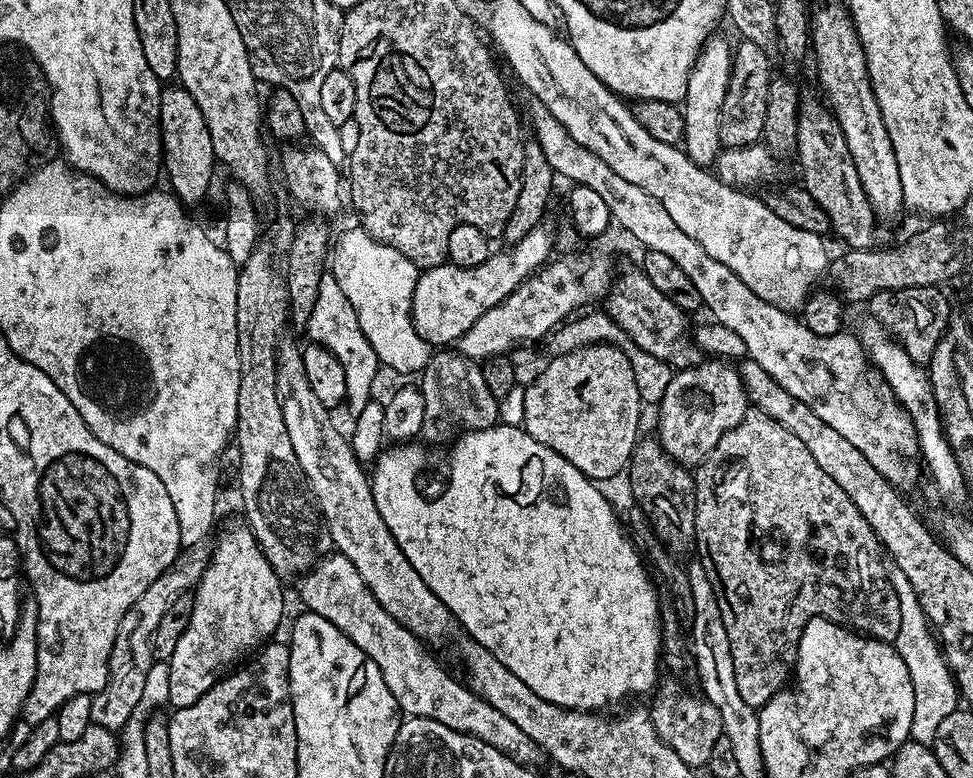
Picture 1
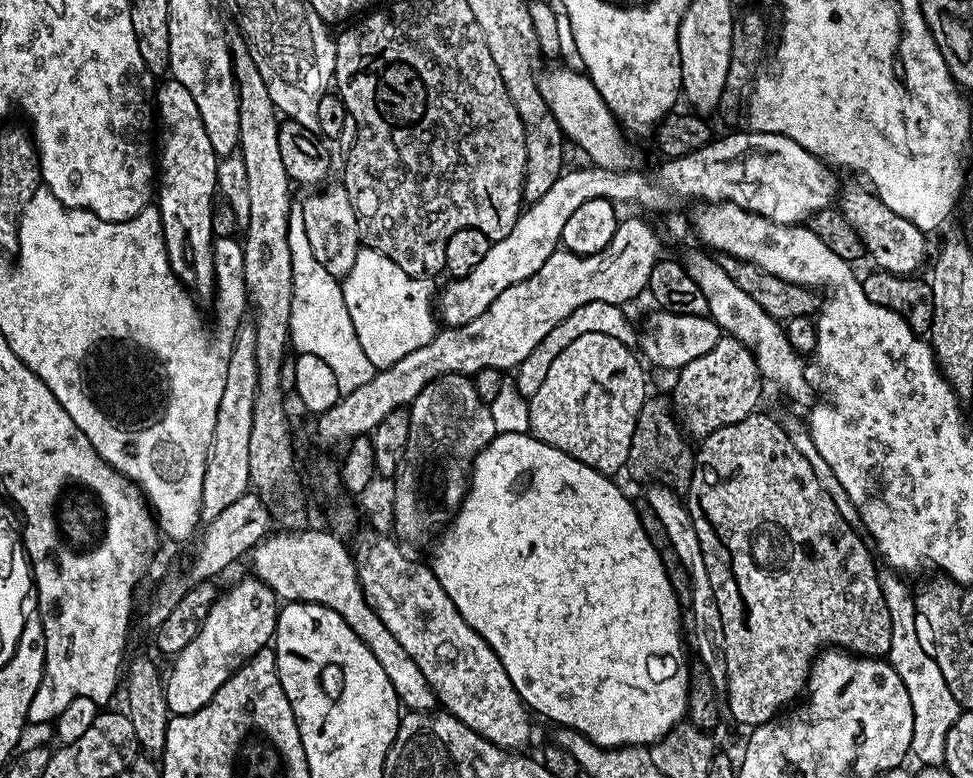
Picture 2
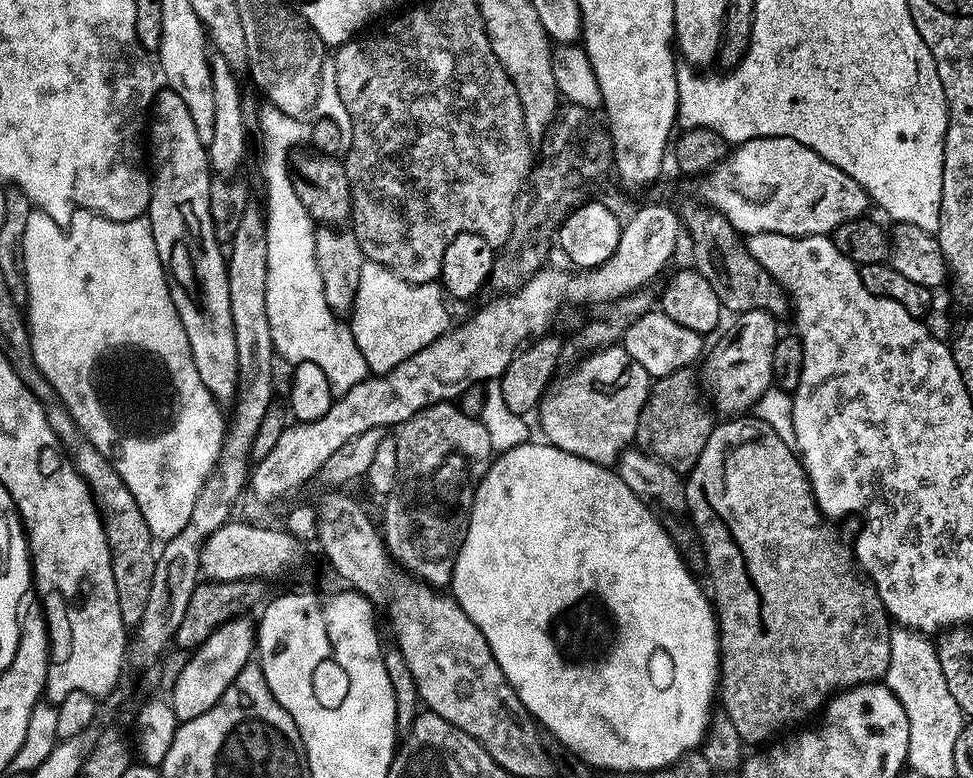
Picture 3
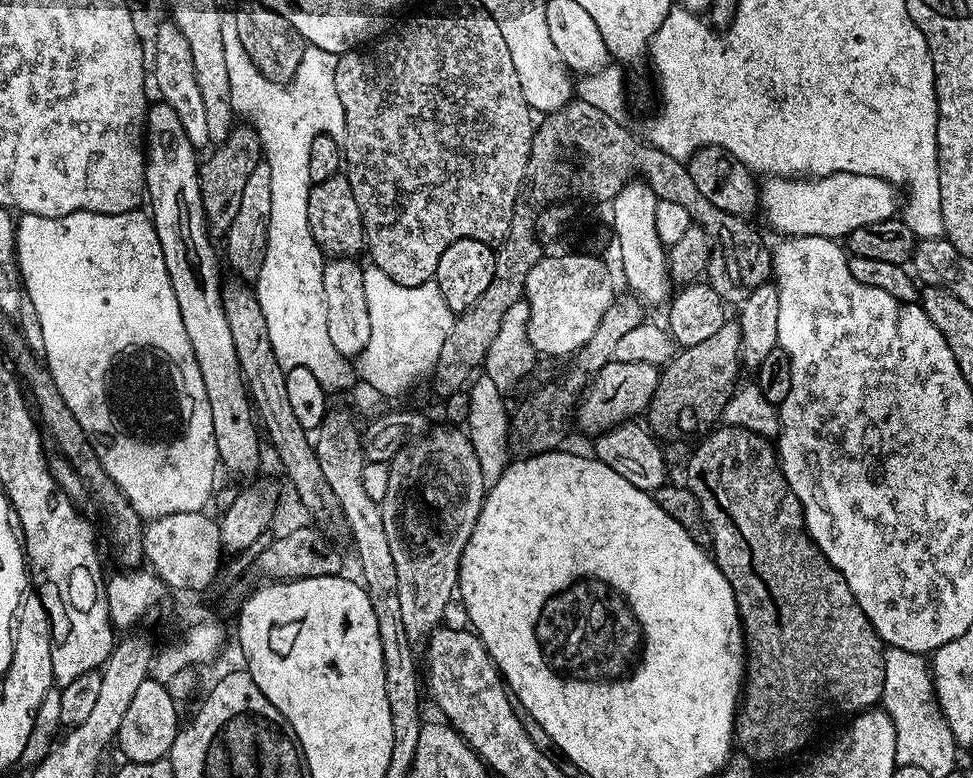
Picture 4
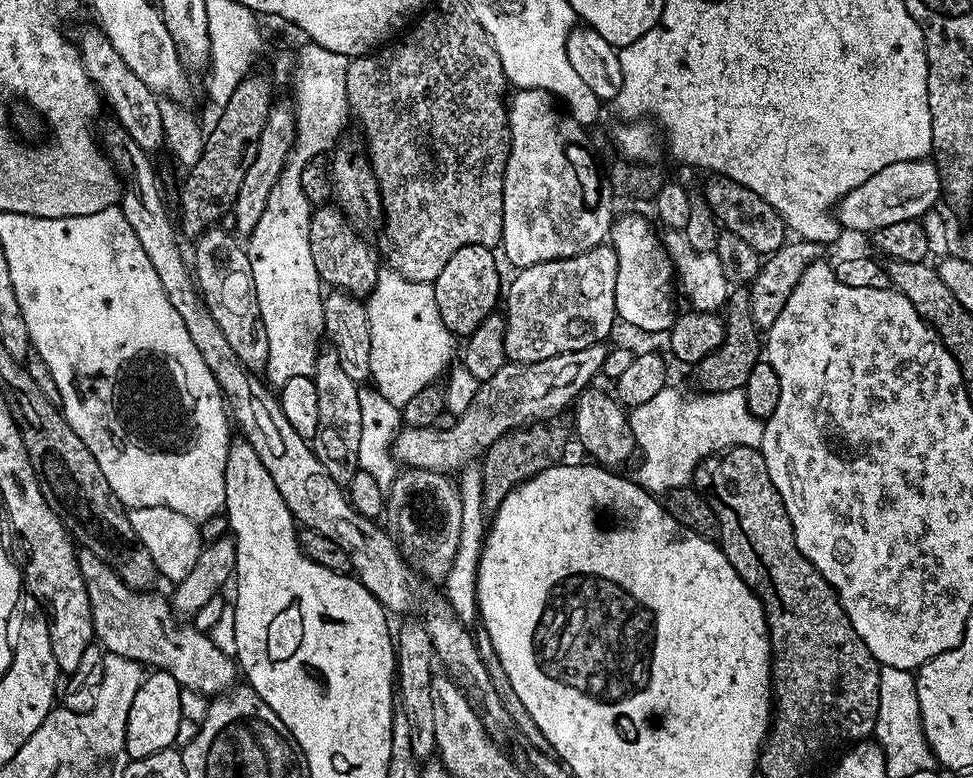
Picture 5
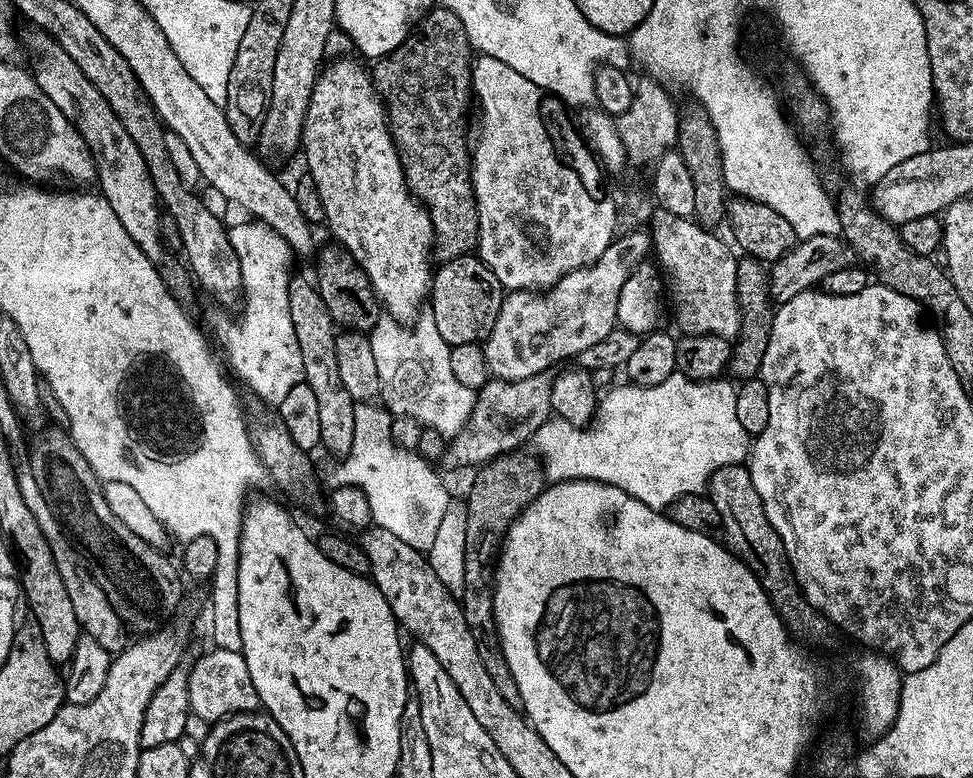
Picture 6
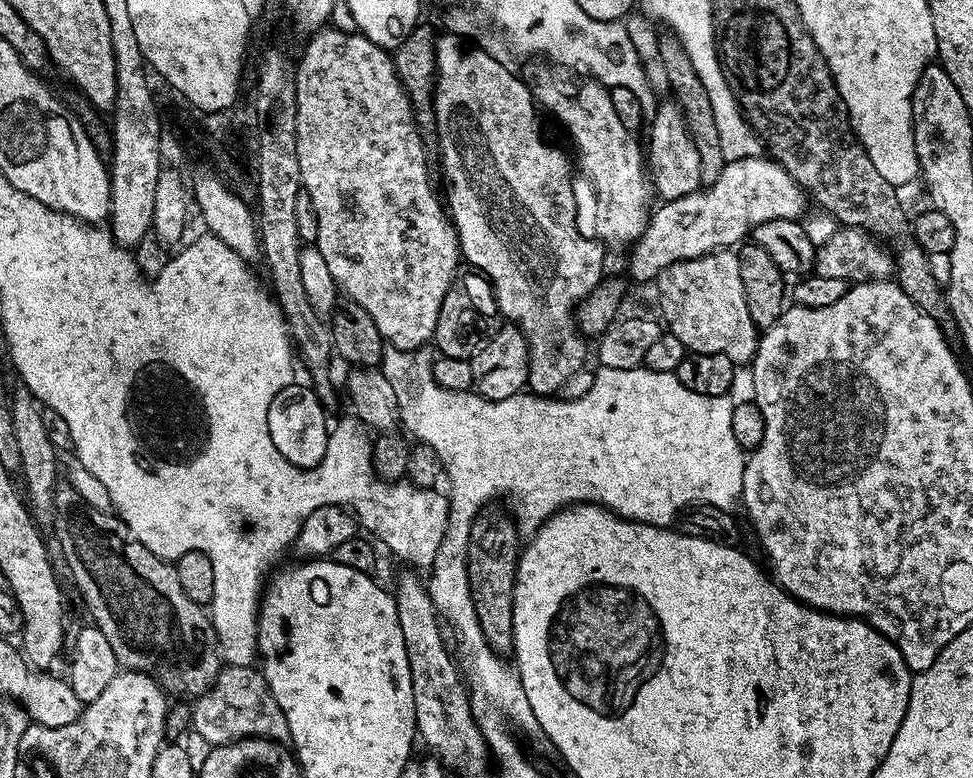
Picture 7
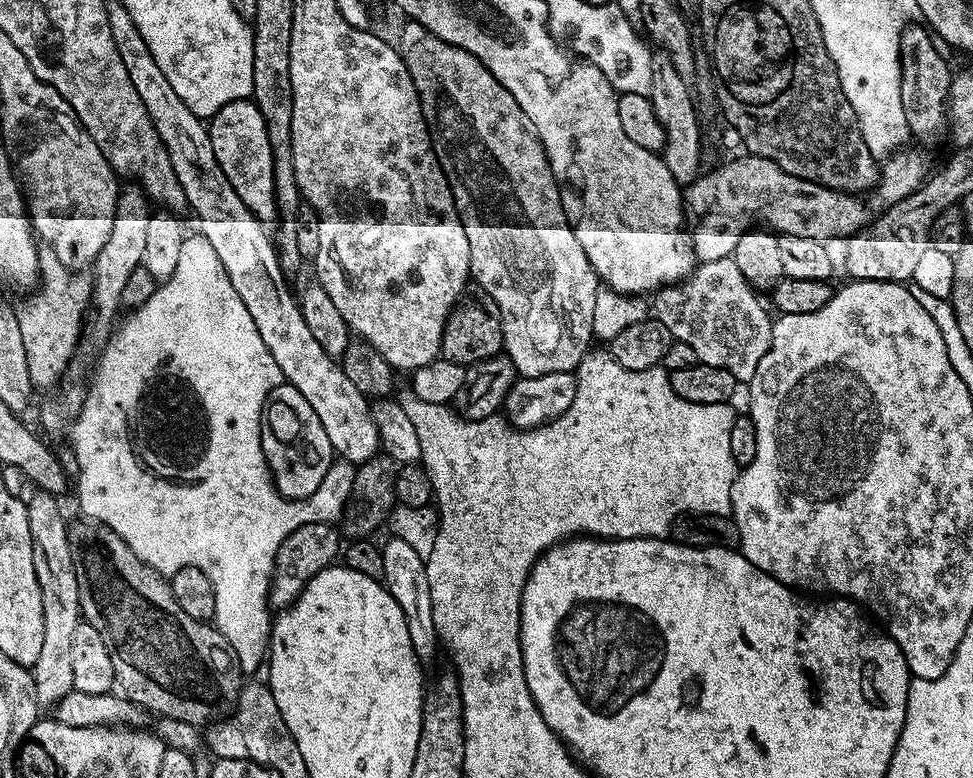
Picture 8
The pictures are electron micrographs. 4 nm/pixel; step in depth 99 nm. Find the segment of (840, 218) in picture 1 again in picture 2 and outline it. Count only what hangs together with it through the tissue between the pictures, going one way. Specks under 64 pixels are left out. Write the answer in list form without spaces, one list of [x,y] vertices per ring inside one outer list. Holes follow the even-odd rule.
[[[852,184],[848,189],[841,191],[838,196],[838,211],[858,230],[860,241],[864,243],[867,255],[877,269],[892,272],[896,276],[912,276],[924,264],[928,256],[929,237],[914,222],[902,218],[902,214],[894,214],[886,202],[882,202],[875,191],[867,187],[859,188]]]

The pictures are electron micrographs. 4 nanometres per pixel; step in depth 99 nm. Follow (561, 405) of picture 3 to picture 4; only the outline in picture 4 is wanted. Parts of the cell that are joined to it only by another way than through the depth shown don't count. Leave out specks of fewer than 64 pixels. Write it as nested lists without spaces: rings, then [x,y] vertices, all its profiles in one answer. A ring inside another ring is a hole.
[[[611,360],[591,382],[580,398],[580,403],[574,413],[575,423],[580,424],[584,432],[601,434],[618,424],[626,424],[637,419],[636,416],[645,411],[658,386],[661,369],[646,362],[618,362]]]

